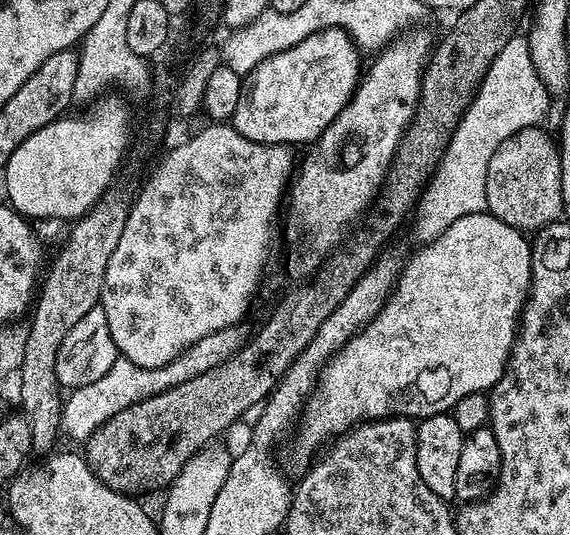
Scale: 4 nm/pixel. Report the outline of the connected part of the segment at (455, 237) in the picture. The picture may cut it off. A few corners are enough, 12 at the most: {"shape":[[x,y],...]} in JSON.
{"shape":[[485,211],[405,261],[300,413],[449,413],[506,373],[531,241]]}

